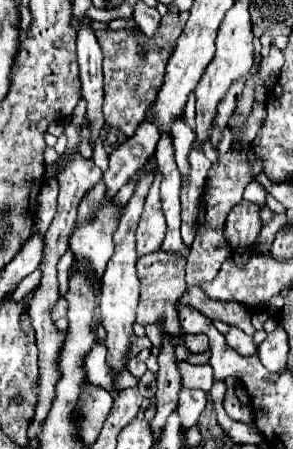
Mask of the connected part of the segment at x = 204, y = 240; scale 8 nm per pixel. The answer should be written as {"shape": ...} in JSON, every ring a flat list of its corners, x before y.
{"shape":[[248,145,242,151,232,149,230,153,220,155,218,163,214,163,212,169,208,171,204,195,202,195,202,201,200,201,196,239,190,247,192,251,186,259,186,285,188,287,202,285,204,281,212,281,216,277,216,273,220,271,220,265,224,265,224,261,232,259,234,249,224,237,224,221,226,221,232,205,238,205,242,201,244,187,252,181,252,175,256,175,263,170,262,160,258,156,256,156,256,165,248,165,246,151,248,151]]}

